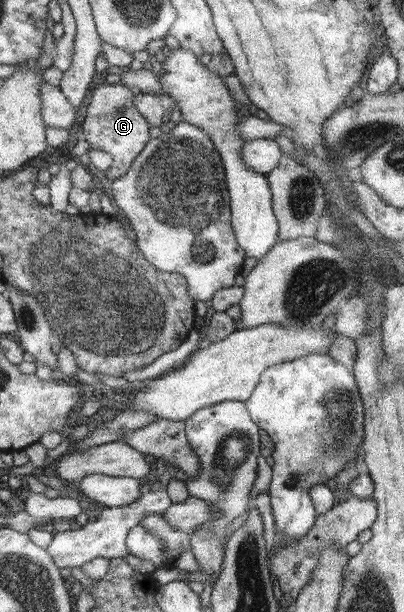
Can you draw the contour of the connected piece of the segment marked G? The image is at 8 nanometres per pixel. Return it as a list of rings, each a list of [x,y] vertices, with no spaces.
[[[104,83],[92,92],[92,99],[86,108],[86,117],[82,124],[80,134],[87,139],[93,149],[104,150],[113,156],[113,164],[105,173],[110,182],[125,176],[135,162],[135,159],[145,150],[151,140],[151,127],[153,126],[135,104],[133,91],[118,83]]]

